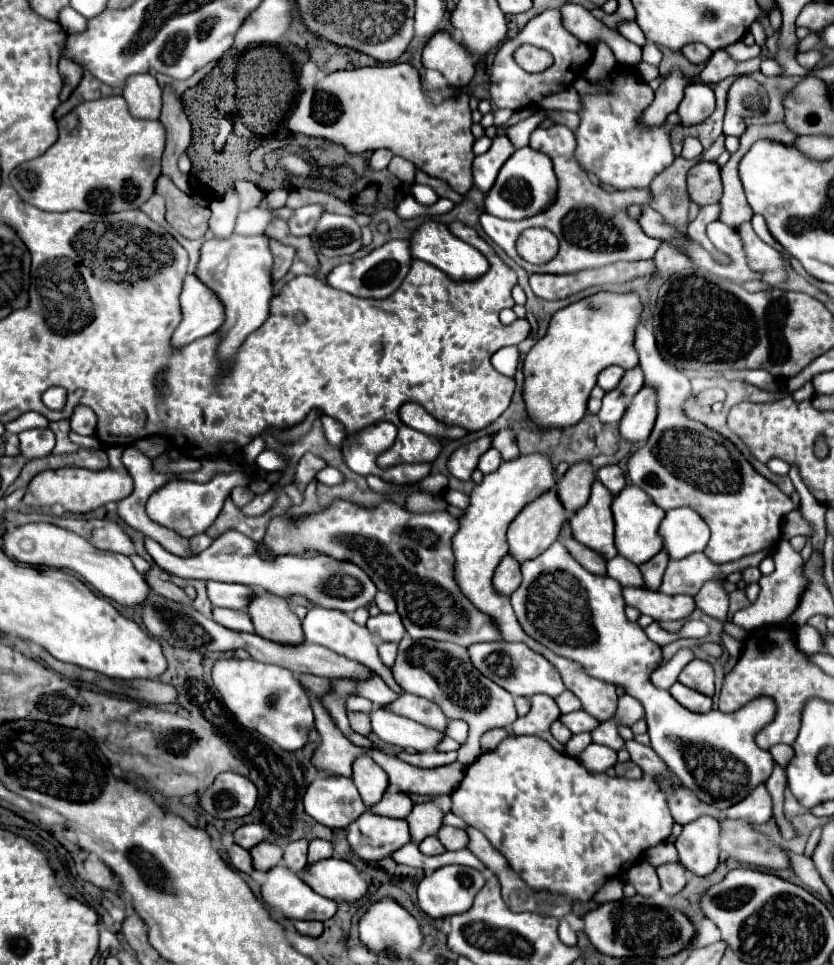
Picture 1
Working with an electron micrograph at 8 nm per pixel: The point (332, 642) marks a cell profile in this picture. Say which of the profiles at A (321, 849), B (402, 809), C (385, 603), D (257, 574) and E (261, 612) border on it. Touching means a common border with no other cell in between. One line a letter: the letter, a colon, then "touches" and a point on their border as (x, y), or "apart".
A: apart
B: apart
C: apart
D: touches (332, 608)
E: touches (302, 630)

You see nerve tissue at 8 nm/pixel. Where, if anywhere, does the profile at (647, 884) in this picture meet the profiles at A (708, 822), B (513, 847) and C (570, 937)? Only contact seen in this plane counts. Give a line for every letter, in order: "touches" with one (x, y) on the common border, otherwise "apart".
A: apart
B: touches (632, 865)
C: apart

